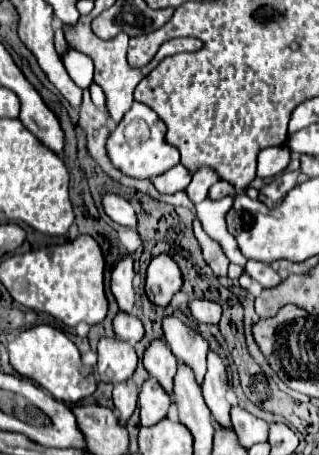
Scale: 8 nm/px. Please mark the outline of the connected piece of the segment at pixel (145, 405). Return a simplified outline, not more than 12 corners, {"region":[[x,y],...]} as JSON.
{"region":[[154,378],[140,386],[142,426],[168,414],[172,400]]}

